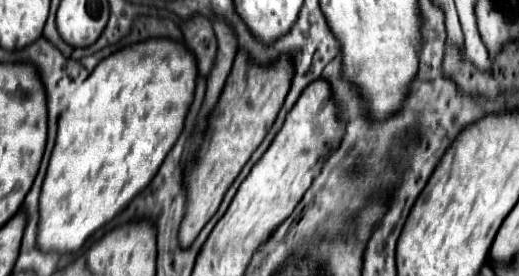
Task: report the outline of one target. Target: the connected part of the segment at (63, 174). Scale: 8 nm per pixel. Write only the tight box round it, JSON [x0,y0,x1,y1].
[37,37,197,251]

